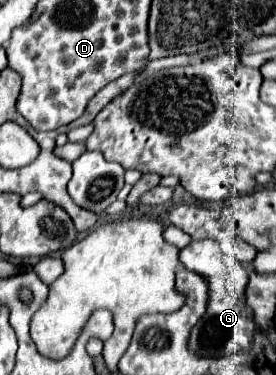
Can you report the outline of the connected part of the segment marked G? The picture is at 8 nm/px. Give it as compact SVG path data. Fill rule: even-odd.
M211 239L191 241L185 249L179 251L179 259L189 271L199 273L209 287L207 313L189 333L189 343L187 343L189 351L193 351L197 357L221 357L221 355L247 351L253 345L253 337L255 337L253 311L245 299L245 287L249 281L247 269L237 259L225 257L217 241Z

